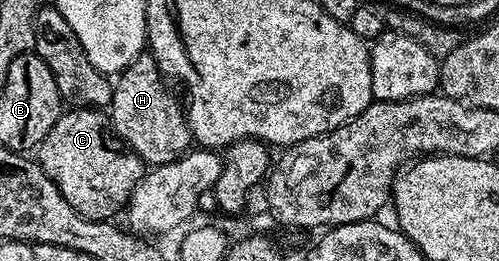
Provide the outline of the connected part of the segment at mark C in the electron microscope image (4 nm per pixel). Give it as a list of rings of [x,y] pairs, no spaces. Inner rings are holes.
[[[71,108],[59,115],[57,124],[49,128],[49,136],[37,147],[37,161],[43,171],[57,184],[61,196],[83,218],[94,222],[114,219],[115,213],[122,211],[130,203],[131,194],[143,179],[145,163],[132,150],[127,149],[115,136],[108,115],[103,110],[90,108]]]

